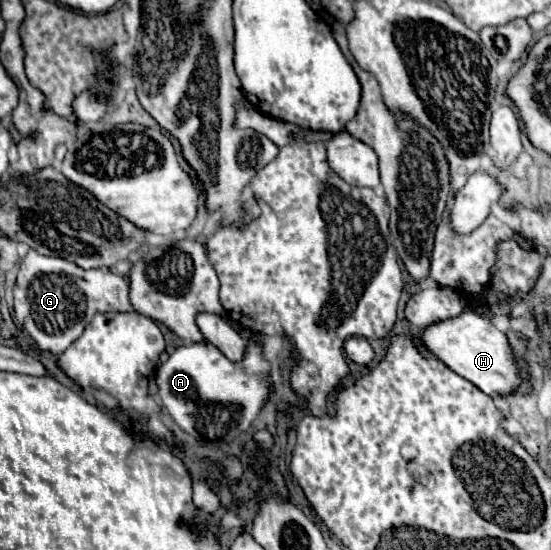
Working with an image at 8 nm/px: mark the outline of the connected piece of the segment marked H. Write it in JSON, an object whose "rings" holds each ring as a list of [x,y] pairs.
{"rings":[[[465,308],[465,312],[447,322],[435,322],[423,332],[423,342],[439,360],[443,360],[453,372],[475,384],[489,396],[509,396],[521,386],[521,372],[517,368],[515,352],[505,336],[485,316]]]}

